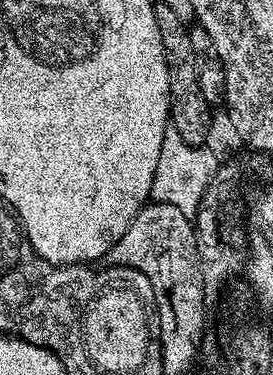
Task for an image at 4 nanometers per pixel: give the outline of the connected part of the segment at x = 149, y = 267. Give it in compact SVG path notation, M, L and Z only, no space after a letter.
M148 202L147 211L139 217L139 223L127 233L127 237L113 251L115 261L123 261L124 267L131 267L145 273L153 279L155 287L165 293L163 301L167 301L167 291L171 295L171 309L179 319L185 317L185 333L173 333L171 337L185 337L185 343L191 343L193 337L204 338L207 317L201 311L201 293L196 273L195 239L189 217L180 209L165 202Z

